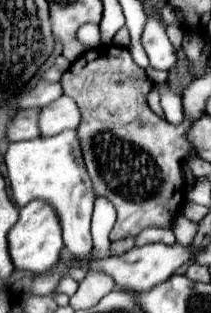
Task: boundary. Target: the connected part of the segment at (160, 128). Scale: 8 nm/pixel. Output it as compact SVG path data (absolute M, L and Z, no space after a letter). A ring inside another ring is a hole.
M100 45L100 49L86 51L62 75L60 85L64 95L72 97L82 113L76 133L96 195L112 201L118 211L110 241L138 235L146 227L170 227L184 201L182 187L186 187L186 183L182 179L182 159L192 149L186 139L192 121L184 117L180 125L170 125L152 113L146 97L154 83L146 71L132 61L130 53L118 45ZM90 67L94 69L94 107L90 99Z

